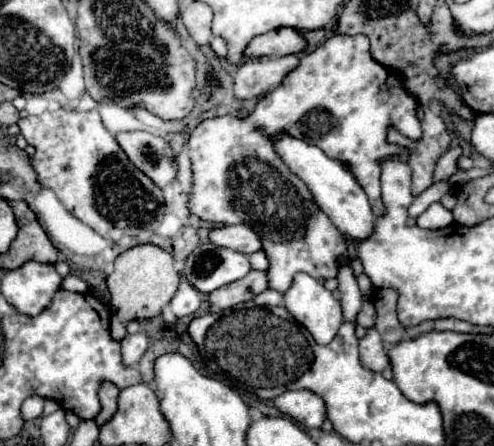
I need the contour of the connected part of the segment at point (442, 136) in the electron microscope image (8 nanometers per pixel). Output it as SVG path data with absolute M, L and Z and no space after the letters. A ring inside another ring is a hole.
M428 106L420 108L422 114L422 138L412 142L402 136L396 128L388 132L388 142L406 146L410 150L410 168L412 168L412 192L418 196L428 186L434 184L434 166L436 160L450 148L450 136L442 118L432 112Z

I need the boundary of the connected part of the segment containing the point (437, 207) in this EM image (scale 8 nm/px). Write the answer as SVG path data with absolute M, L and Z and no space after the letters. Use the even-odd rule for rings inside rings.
M430 204L426 212L422 212L418 216L418 226L420 228L430 228L430 230L438 230L438 228L446 228L452 222L452 212L442 208L442 204Z

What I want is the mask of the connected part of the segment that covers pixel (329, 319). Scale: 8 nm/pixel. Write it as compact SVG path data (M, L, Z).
M296 274L292 286L284 292L284 308L314 336L314 340L318 344L328 344L332 342L332 338L336 336L338 328L342 326L342 308L340 302L332 296L332 292L328 292L324 288L324 284L320 284L318 280L314 280L308 274Z

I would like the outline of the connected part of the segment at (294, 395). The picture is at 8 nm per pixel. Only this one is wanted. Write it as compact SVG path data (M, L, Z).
M310 390L284 392L274 400L274 404L282 414L288 414L306 428L320 428L320 420L326 420L326 408L322 398Z

